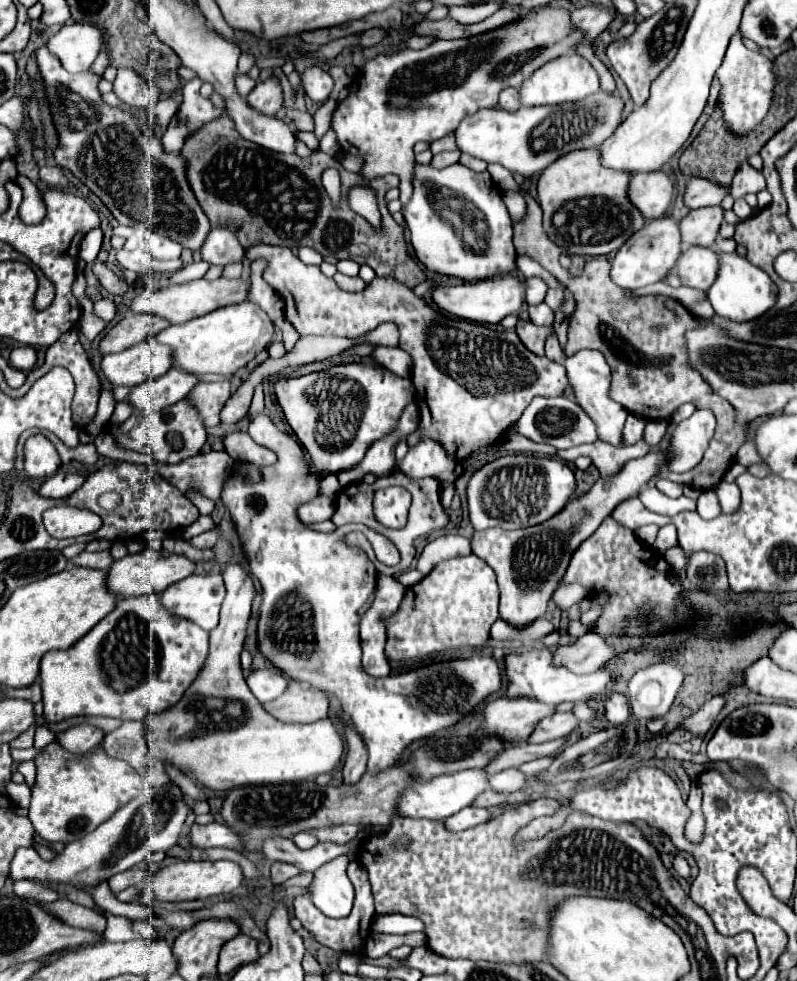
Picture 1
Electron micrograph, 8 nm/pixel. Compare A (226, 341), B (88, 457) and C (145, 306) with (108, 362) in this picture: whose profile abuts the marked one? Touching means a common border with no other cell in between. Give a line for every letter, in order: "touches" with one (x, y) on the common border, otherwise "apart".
A: touches (166, 346)
B: apart
C: apart

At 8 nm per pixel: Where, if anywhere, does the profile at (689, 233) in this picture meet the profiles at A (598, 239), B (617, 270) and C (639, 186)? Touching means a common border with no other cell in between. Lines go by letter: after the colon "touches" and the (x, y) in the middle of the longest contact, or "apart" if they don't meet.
A: apart
B: touches (680, 234)
C: apart

